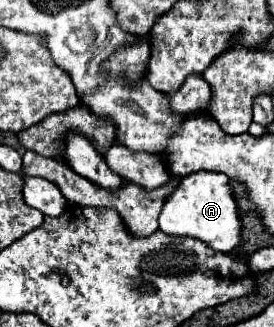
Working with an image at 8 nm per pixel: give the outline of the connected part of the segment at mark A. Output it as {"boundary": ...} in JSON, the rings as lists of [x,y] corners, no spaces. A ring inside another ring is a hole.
{"boundary":[[[195,172],[181,178],[177,190],[167,198],[161,214],[159,228],[171,236],[193,236],[217,252],[231,252],[241,244],[241,218],[239,206],[229,186],[229,178],[219,172]]]}

